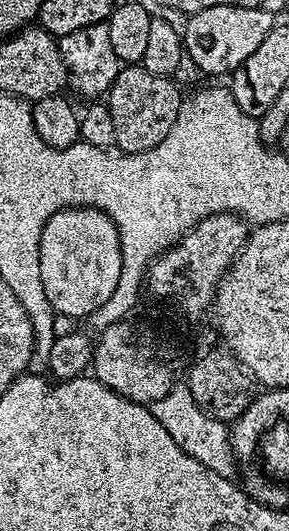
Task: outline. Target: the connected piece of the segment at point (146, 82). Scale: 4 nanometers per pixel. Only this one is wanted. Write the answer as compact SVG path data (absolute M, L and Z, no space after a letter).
M140 65L122 66L107 92L107 102L115 124L116 150L143 153L159 145L159 141L171 133L175 117L179 117L183 98L180 89L182 90L170 76L147 73L147 69Z

